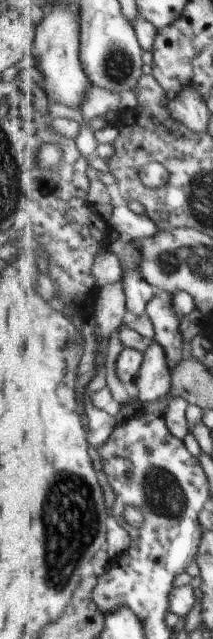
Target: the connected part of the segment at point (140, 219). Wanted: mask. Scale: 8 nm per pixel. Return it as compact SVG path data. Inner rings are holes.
M128 205L113 208L113 218L109 220L121 236L132 240L152 237L158 231L156 224L145 214L132 212Z

